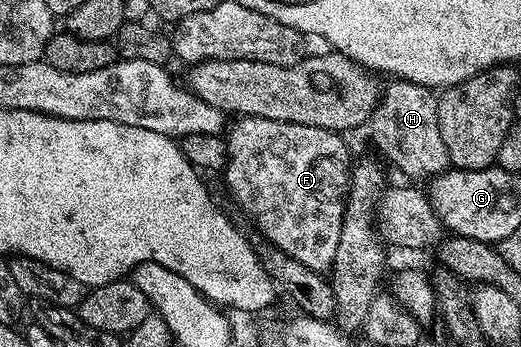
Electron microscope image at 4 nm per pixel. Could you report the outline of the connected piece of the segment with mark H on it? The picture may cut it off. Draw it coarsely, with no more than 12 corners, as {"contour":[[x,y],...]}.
{"contour":[[395,79],[369,122],[415,183],[447,172],[438,96]]}

